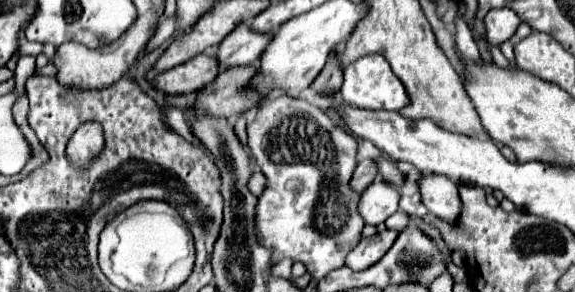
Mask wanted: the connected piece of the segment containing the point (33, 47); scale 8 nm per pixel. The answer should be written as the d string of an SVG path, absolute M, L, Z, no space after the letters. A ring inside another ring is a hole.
M23 35L20 38L20 43L19 43L19 58L22 57L23 55L33 55L37 56L39 53L41 53L43 50L43 45L38 43L38 42L29 42L25 36Z

